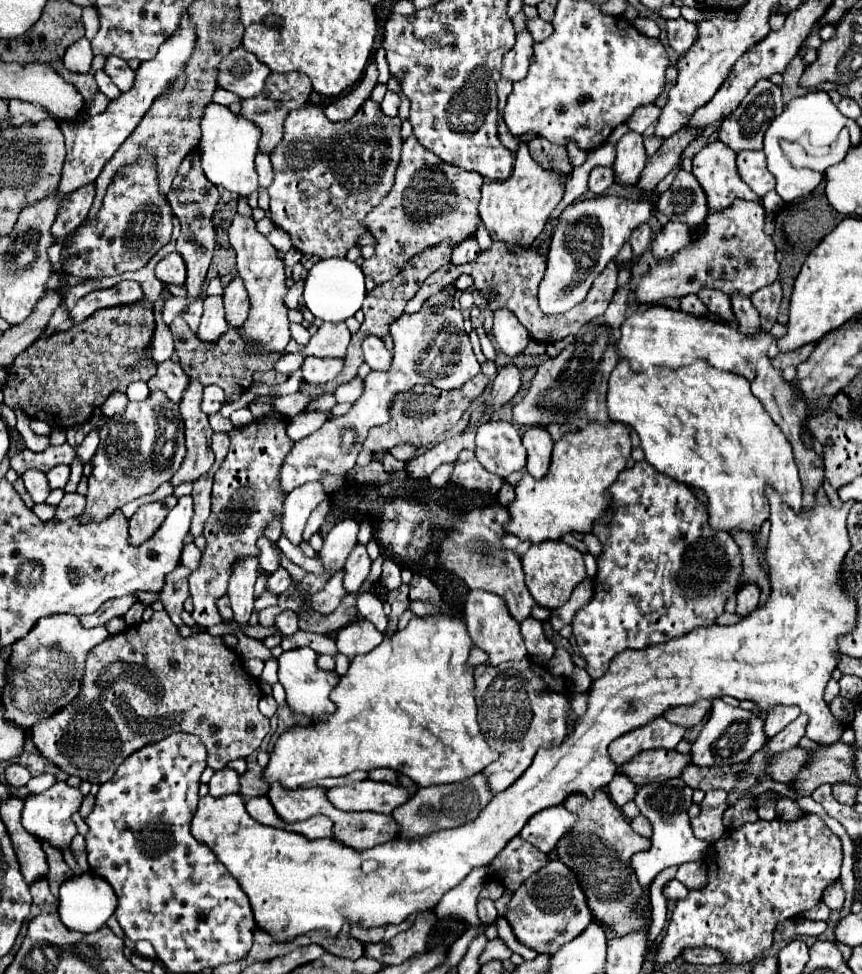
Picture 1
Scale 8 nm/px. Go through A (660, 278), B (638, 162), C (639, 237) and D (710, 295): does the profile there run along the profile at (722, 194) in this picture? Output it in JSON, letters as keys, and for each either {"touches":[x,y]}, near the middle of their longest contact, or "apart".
{"A":{"touches":[733,201]},"B":"apart","C":"apart","D":"apart"}

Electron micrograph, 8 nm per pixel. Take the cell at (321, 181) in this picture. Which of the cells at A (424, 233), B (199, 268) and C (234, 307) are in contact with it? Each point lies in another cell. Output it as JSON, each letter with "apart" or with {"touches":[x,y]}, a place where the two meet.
{"A":{"touches":[390,190]},"B":"apart","C":"apart"}

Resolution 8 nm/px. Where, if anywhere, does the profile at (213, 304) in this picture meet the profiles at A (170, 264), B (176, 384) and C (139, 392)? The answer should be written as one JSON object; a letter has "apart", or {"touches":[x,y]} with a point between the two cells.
{"A":"apart","B":"apart","C":"apart"}

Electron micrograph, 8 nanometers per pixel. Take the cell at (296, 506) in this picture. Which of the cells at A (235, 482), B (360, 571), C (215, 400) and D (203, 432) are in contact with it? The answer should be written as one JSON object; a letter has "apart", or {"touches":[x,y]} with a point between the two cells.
{"A":{"touches":[281,507]},"B":"apart","C":"apart","D":"apart"}

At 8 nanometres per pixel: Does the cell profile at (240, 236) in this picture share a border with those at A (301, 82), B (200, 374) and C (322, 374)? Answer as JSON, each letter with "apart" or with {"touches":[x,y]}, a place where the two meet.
{"A":"apart","B":{"touches":[268,352]},"C":"apart"}

